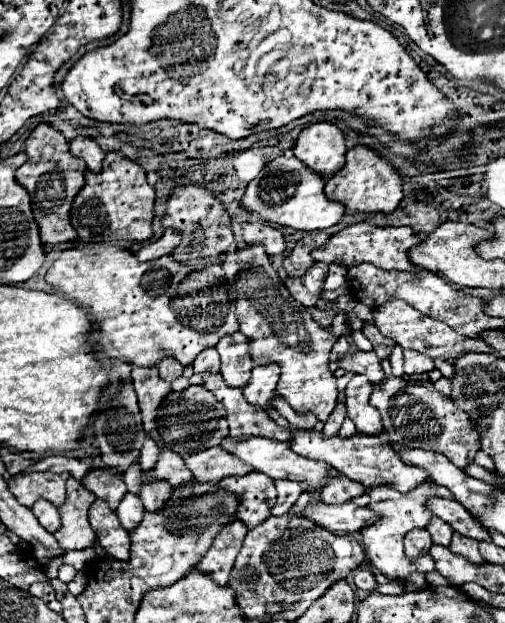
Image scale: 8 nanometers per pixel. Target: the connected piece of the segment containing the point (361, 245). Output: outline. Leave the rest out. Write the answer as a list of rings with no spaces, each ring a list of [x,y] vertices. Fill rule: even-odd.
[[[359,222],[359,224],[347,226],[341,232],[337,232],[335,236],[331,236],[331,240],[325,246],[315,248],[311,252],[311,256],[317,262],[343,264],[347,268],[361,264],[361,262],[369,262],[369,264],[375,264],[377,268],[383,268],[383,270],[415,272],[417,266],[409,260],[409,250],[417,244],[419,244],[419,238],[413,228],[393,228],[393,226],[391,228],[377,228],[367,222]]]

